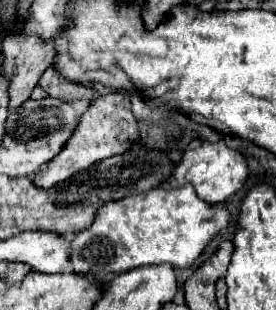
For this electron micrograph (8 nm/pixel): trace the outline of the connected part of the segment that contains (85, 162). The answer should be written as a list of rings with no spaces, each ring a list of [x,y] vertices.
[[[122,91],[100,95],[90,105],[90,109],[80,117],[80,123],[74,129],[68,143],[64,145],[62,153],[58,153],[58,157],[54,157],[54,161],[50,161],[46,169],[40,169],[38,173],[34,173],[34,185],[50,189],[56,183],[70,179],[74,173],[84,171],[102,159],[128,151],[132,145],[136,145],[136,139],[138,139],[138,123],[136,123],[136,117],[132,115],[128,95]]]

